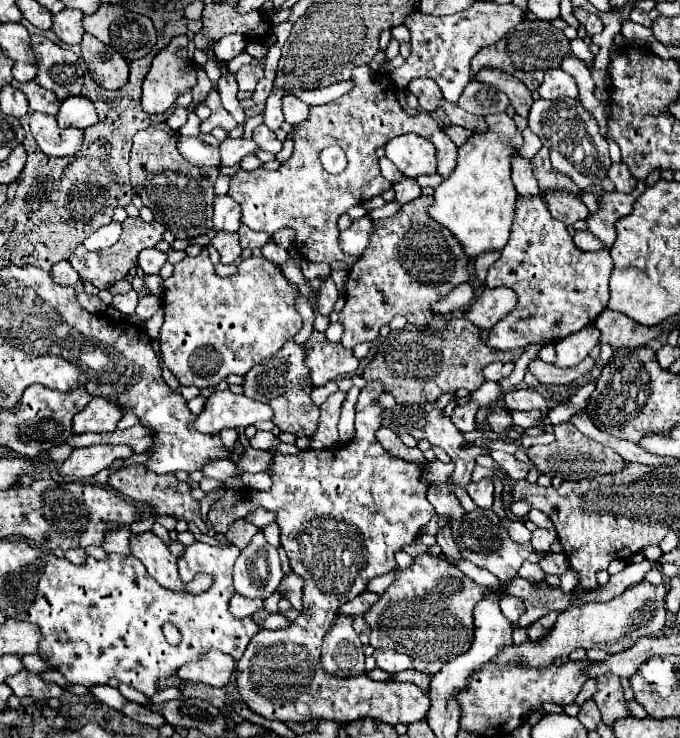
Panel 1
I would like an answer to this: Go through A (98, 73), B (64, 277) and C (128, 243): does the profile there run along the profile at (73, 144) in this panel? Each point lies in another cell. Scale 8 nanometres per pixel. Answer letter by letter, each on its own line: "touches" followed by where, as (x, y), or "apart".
A: apart
B: apart
C: apart

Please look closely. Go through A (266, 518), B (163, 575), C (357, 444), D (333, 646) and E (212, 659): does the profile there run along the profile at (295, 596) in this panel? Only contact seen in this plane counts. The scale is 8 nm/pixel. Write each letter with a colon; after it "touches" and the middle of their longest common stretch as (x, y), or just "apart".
A: apart
B: apart
C: touches (302, 587)
D: apart
E: apart

